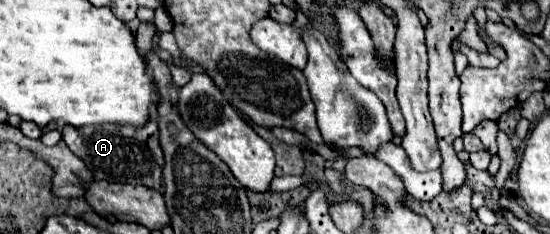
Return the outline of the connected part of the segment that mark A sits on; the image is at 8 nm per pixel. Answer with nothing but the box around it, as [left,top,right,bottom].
[62,113,162,189]

